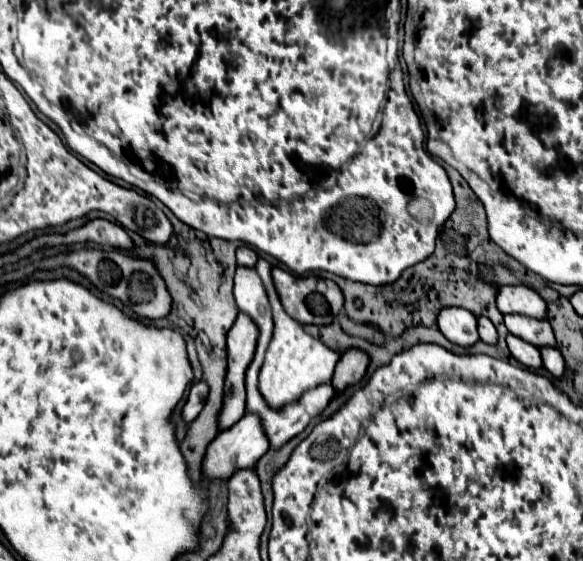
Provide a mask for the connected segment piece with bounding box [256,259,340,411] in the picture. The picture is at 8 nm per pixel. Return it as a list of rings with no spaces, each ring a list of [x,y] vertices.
[[[258,259],[256,271],[258,271],[258,275],[264,283],[264,289],[266,289],[268,299],[270,299],[272,315],[274,315],[274,333],[272,333],[272,339],[270,339],[270,345],[268,345],[268,351],[266,351],[264,365],[260,369],[258,389],[264,397],[264,401],[268,403],[268,407],[274,409],[274,411],[280,411],[288,403],[298,401],[300,395],[304,395],[306,391],[314,389],[316,385],[322,385],[324,381],[330,381],[330,377],[334,373],[334,365],[340,359],[340,355],[334,353],[332,349],[328,349],[322,341],[310,337],[298,321],[288,317],[288,313],[280,305],[280,299],[276,295],[274,285],[272,285],[270,263],[264,261],[264,259]]]

